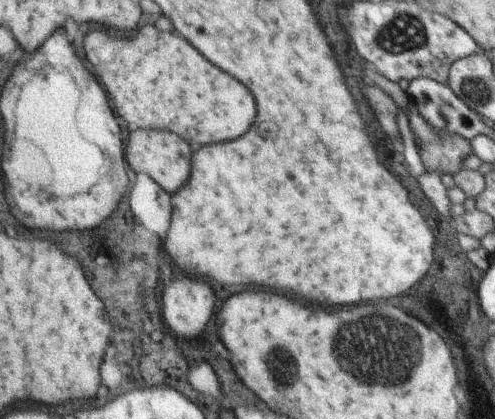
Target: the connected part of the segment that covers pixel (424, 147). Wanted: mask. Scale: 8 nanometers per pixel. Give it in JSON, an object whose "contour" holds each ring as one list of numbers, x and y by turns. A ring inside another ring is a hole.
{"contour":[[413,105,408,106,408,121,425,173,437,173,439,179,454,178,465,167,465,158,473,154,469,139,449,131,433,130]]}

